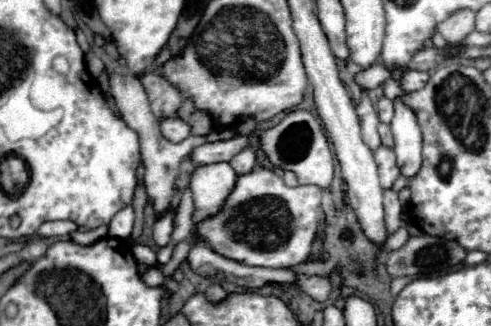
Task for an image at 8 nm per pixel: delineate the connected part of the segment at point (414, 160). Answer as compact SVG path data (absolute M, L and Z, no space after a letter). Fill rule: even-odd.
M400 98L394 100L394 118L390 126L396 142L394 152L402 176L414 178L422 166L422 134L414 110L406 106Z

